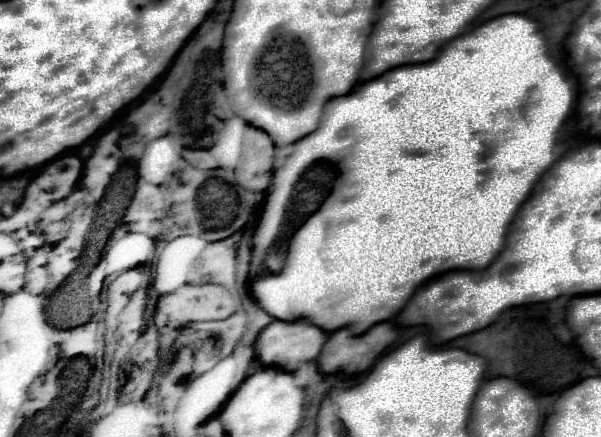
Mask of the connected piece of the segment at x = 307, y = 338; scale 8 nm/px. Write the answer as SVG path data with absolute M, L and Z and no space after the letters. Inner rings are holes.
M272 321L266 329L260 331L256 343L254 343L254 355L264 367L282 367L284 359L284 371L294 373L300 363L314 361L326 343L326 333L306 321L296 321L296 323L284 323L284 321ZM300 355L300 357L298 357Z

